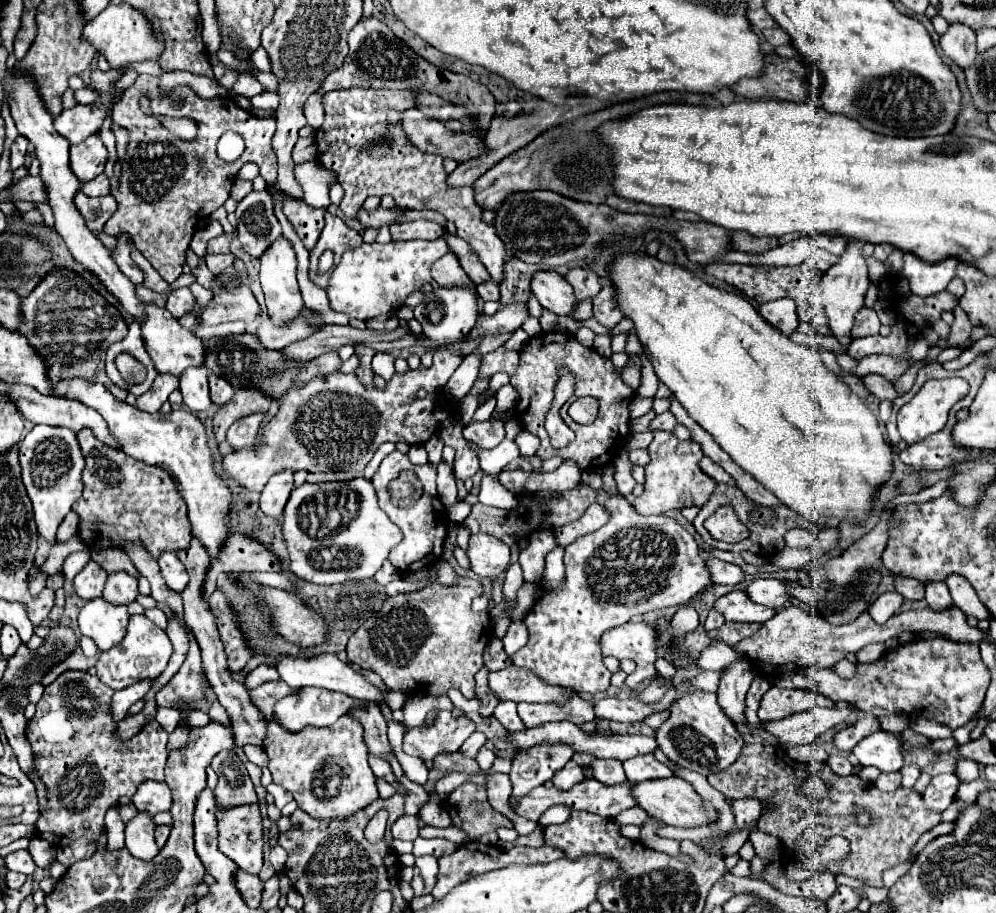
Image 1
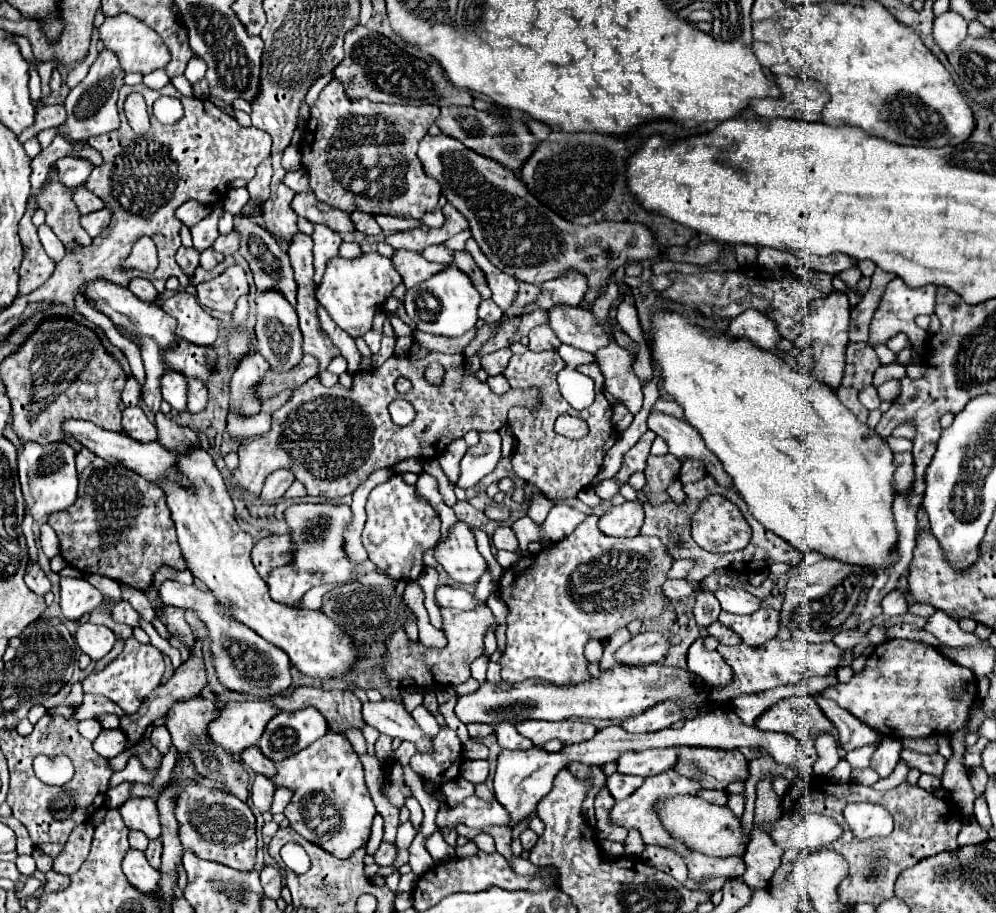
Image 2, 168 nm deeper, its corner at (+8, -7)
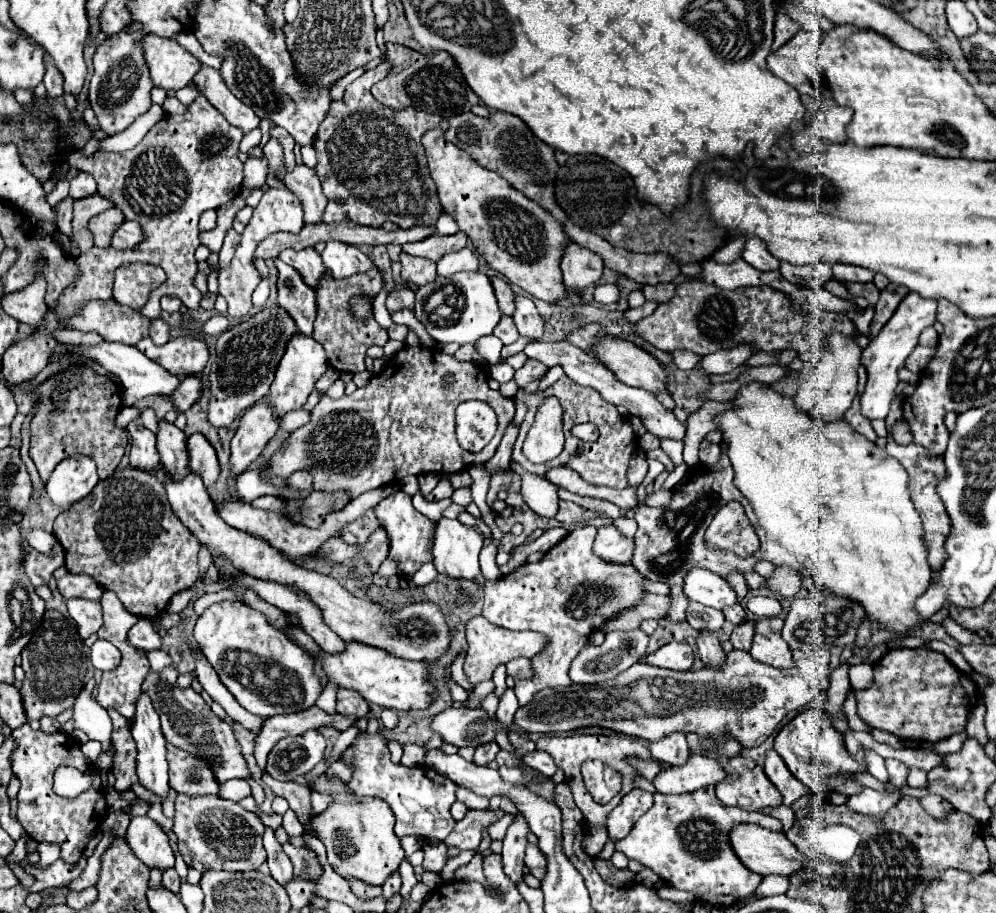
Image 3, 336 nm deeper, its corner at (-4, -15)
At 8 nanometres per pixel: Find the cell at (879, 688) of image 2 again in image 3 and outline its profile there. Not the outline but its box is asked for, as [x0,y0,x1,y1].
[856,648,978,742]

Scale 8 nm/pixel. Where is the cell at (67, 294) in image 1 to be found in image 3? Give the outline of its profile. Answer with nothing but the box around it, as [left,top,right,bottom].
[30,366,128,482]

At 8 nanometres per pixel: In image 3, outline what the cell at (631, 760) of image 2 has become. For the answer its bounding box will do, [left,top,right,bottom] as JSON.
[652,754,724,794]

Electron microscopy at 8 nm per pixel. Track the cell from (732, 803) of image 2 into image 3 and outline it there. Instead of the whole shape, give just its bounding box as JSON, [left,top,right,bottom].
[760,804,794,832]

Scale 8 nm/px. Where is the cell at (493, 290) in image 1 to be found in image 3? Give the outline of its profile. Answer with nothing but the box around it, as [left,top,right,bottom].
[492,316,518,344]

